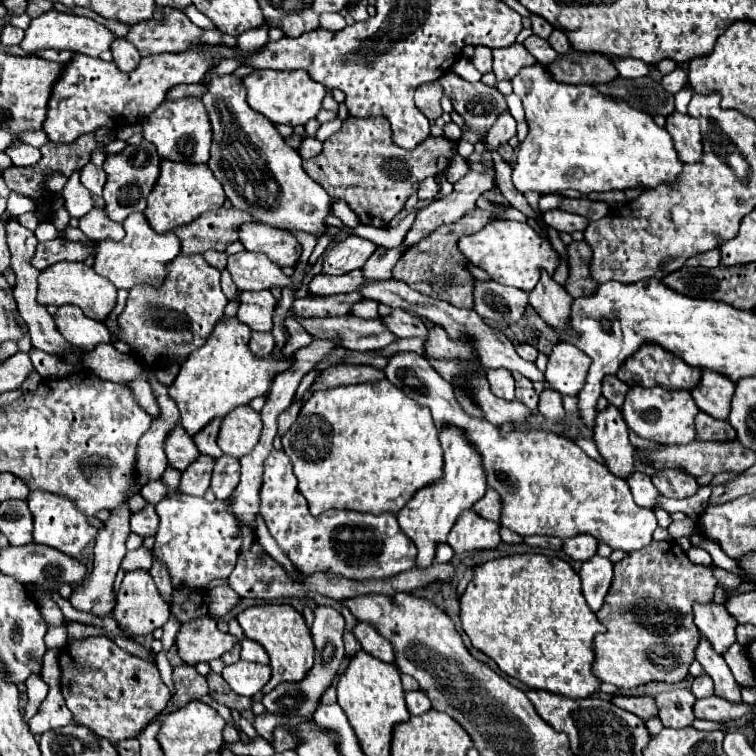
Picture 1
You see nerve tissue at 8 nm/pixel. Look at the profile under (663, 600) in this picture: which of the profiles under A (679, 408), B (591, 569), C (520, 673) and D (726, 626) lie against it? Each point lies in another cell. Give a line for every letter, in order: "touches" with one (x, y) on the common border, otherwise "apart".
A: apart
B: touches (608, 589)
C: touches (592, 646)
D: touches (692, 613)

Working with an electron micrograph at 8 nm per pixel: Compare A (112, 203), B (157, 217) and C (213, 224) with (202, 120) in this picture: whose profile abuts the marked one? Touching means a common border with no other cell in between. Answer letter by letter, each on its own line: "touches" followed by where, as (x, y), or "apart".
A: touches (155, 147)
B: touches (183, 161)
C: apart

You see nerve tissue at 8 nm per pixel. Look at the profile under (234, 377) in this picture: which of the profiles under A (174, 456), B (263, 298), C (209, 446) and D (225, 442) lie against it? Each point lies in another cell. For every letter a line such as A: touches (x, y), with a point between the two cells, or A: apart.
A: touches (185, 429)
B: touches (244, 323)
C: touches (206, 424)
D: touches (234, 408)

